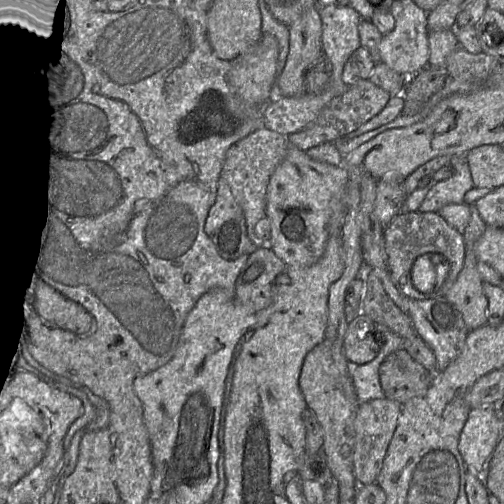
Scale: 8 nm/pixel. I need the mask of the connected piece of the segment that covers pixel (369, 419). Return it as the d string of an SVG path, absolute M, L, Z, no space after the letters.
M389 398L366 401L360 404L354 422L356 432L354 471L359 485L376 482L387 449L396 430L401 407L402 404Z

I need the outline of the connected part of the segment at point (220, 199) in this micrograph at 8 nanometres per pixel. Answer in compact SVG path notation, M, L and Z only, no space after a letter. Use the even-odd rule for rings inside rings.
M221 177L215 202L205 222L205 232L218 253L227 260L237 259L244 254L251 255L260 246L249 238L243 210Z

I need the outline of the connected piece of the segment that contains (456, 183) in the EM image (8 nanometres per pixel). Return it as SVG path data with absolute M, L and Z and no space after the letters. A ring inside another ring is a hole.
M466 155L450 157L452 175L446 180L435 183L421 203L419 212L438 212L443 206L464 203L467 191L474 188Z

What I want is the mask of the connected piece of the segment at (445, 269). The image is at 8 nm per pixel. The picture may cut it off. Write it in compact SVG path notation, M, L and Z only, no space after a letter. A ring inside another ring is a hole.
M426 253L416 258L411 269L414 287L423 293L437 291L449 273L449 262L440 253Z

